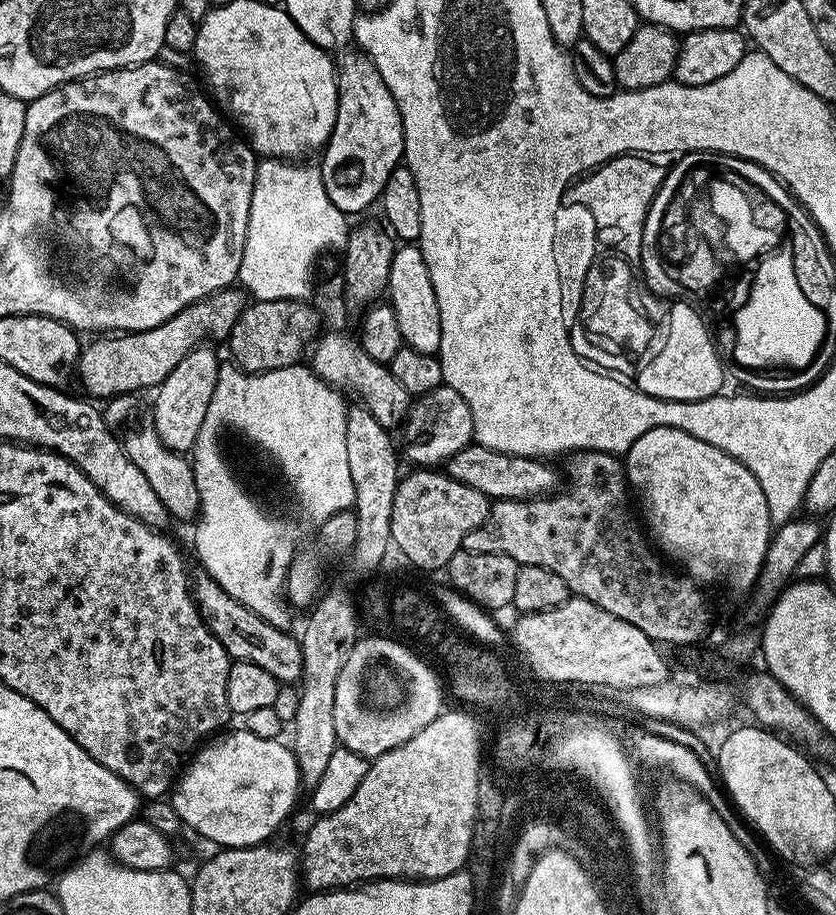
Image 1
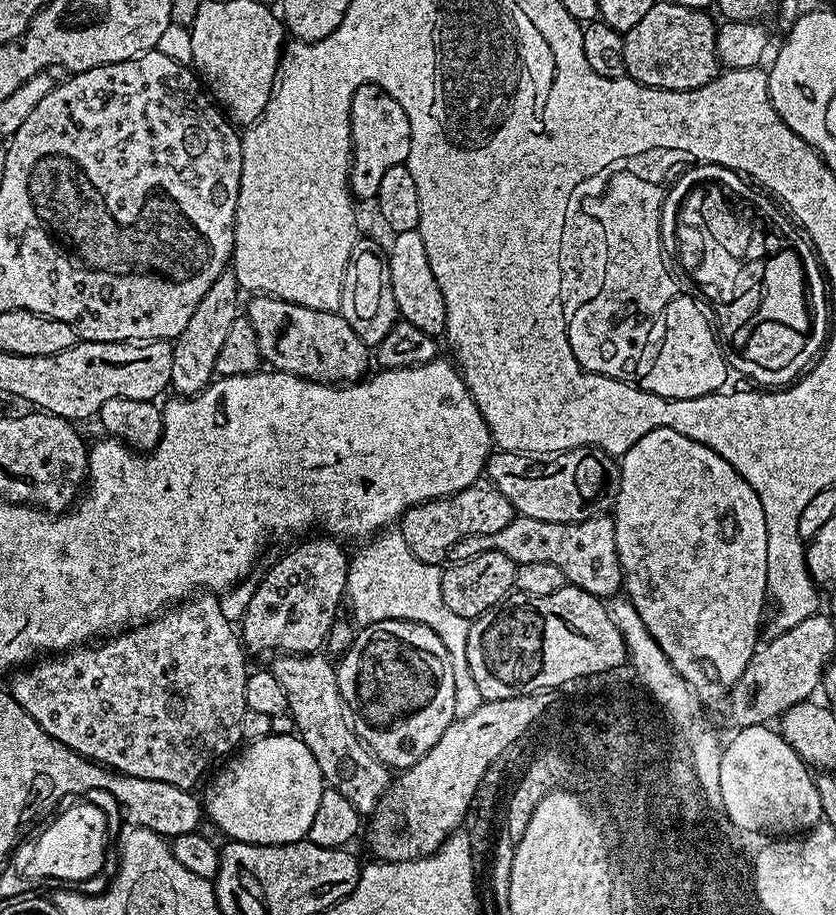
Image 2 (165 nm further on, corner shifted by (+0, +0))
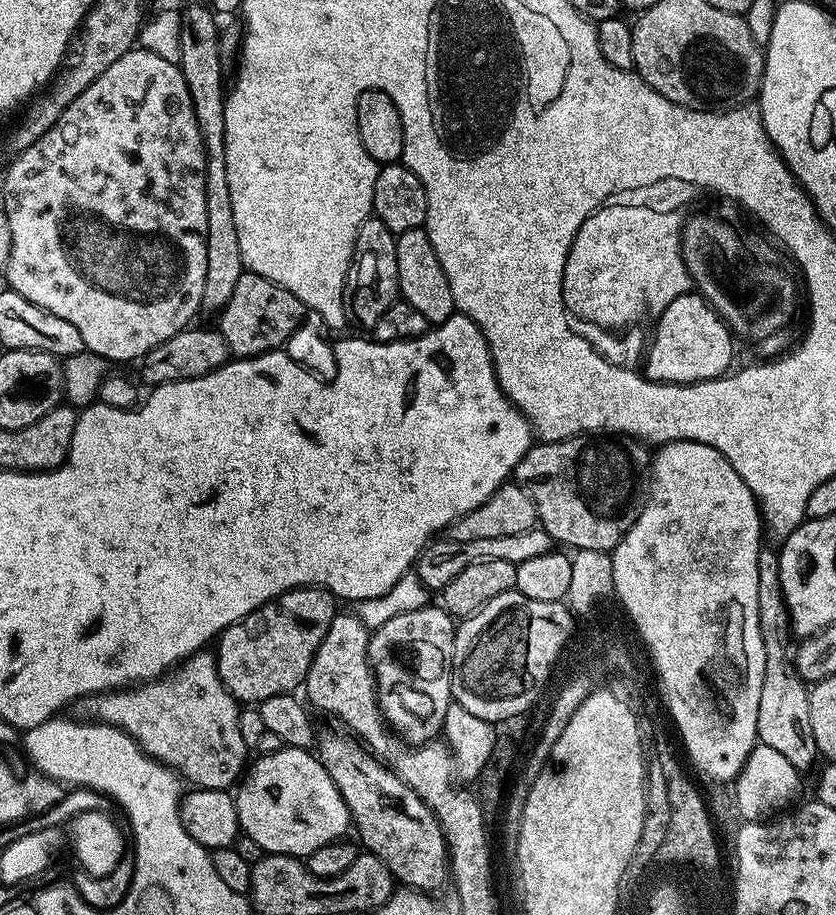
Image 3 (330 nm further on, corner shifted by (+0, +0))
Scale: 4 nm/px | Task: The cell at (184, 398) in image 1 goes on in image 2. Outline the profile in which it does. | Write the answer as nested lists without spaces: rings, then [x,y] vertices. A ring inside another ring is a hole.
[[[225,270],[222,275],[202,294],[202,302],[198,302],[190,322],[186,322],[186,330],[178,334],[172,344],[172,383],[177,393],[191,398],[204,391],[216,376],[216,359],[218,350],[222,350],[222,342],[226,342],[226,334],[230,334],[230,326],[238,318],[236,307],[240,304],[241,293],[238,291],[235,271]]]

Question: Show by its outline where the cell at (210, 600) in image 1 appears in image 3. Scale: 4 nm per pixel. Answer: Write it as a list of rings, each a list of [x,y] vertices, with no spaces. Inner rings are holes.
[[[328,732],[325,736],[323,733],[319,737],[318,759],[346,802],[355,831],[356,828],[360,831],[359,843],[364,843],[368,847],[365,849],[382,861],[403,887],[415,888],[417,892],[439,893],[444,880],[446,884],[449,879],[450,861],[444,831],[440,829],[435,814],[359,739],[340,732]]]

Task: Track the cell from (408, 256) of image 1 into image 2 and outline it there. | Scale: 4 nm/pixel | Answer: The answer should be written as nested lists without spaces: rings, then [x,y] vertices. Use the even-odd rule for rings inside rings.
[[[419,231],[397,232],[391,238],[392,249],[389,247],[386,255],[399,319],[410,322],[410,326],[418,326],[418,330],[426,330],[426,334],[443,337],[446,332],[446,302],[442,298],[438,278],[434,278],[434,270],[430,270],[430,258]]]

